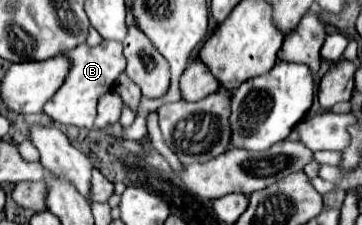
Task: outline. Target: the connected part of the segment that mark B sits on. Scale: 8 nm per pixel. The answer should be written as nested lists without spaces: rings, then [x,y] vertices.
[[[104,40],[102,44],[90,48],[88,44],[80,44],[74,50],[66,52],[72,60],[72,70],[62,84],[62,88],[52,96],[52,100],[46,102],[44,112],[60,124],[74,124],[82,128],[92,128],[96,118],[96,104],[98,98],[114,88],[114,82],[118,74],[126,68],[126,58],[122,54],[122,44],[114,40]]]

